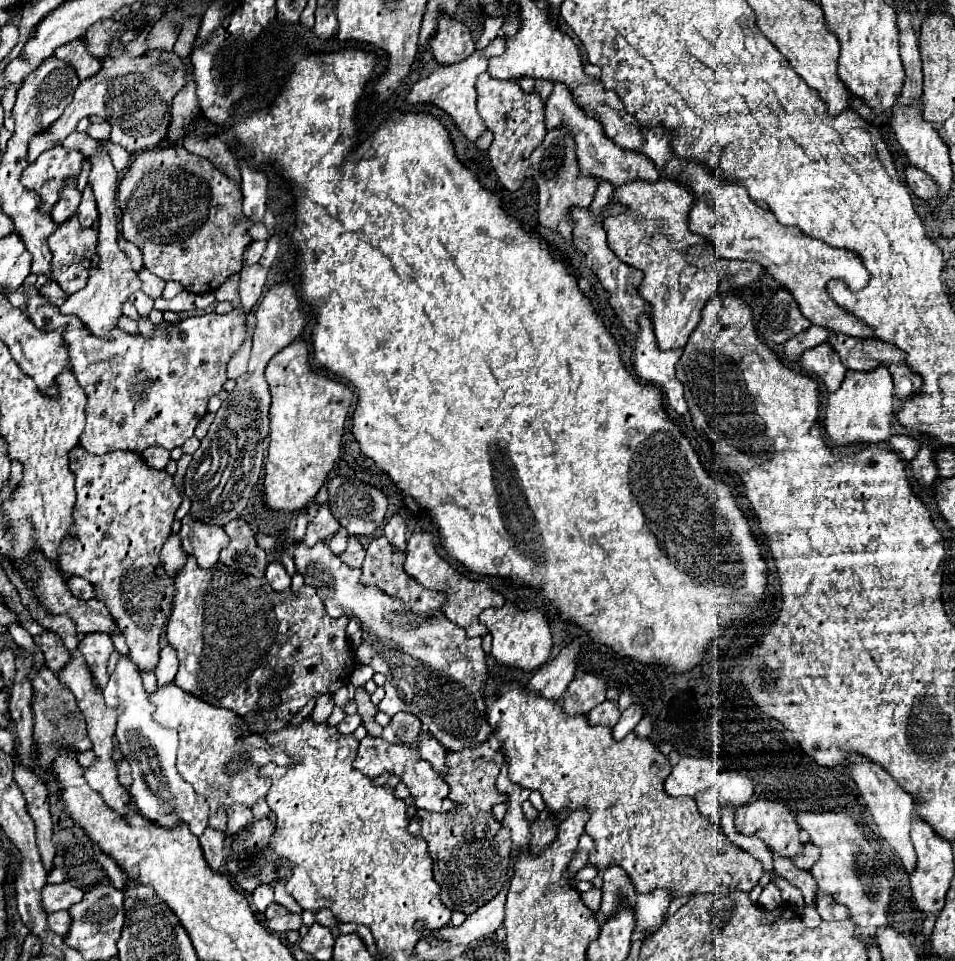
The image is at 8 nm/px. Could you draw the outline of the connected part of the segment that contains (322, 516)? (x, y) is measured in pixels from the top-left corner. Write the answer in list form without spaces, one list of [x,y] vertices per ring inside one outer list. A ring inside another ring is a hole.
[[[321,505],[319,511],[317,511],[317,515],[307,525],[307,535],[305,535],[303,543],[307,547],[313,547],[319,541],[329,543],[331,537],[337,533],[337,529],[339,529],[339,521],[331,515],[331,511],[329,511],[327,505]]]

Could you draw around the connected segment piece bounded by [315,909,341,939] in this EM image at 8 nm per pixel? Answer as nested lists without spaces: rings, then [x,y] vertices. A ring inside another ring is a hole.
[[[325,909],[325,911],[319,911],[315,917],[317,917],[317,923],[319,923],[319,925],[325,925],[325,927],[331,929],[331,933],[333,933],[335,939],[341,935],[341,931],[339,931],[339,927],[337,927],[337,919],[333,917],[333,913],[329,913],[329,911]]]

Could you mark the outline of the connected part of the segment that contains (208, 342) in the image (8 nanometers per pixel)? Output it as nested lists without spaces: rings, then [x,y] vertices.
[[[259,263],[251,267],[243,267],[239,273],[239,287],[241,287],[241,303],[243,311],[233,309],[227,315],[207,313],[197,317],[187,317],[179,325],[167,325],[169,333],[163,333],[159,327],[155,327],[155,337],[145,339],[143,335],[129,335],[121,329],[113,329],[109,337],[93,337],[85,335],[81,325],[77,325],[77,317],[65,317],[59,313],[55,305],[51,305],[45,297],[39,295],[35,287],[17,289],[17,293],[7,295],[13,307],[21,309],[39,329],[65,329],[65,343],[71,351],[71,371],[77,379],[77,383],[83,387],[87,395],[87,423],[85,431],[81,433],[81,447],[91,455],[105,455],[109,451],[133,451],[141,453],[147,447],[159,445],[167,451],[173,451],[175,447],[183,447],[183,443],[193,437],[193,431],[197,423],[207,413],[207,403],[211,395],[217,395],[227,381],[227,363],[237,353],[241,343],[245,341],[245,317],[249,309],[259,301],[265,285],[267,269]]]

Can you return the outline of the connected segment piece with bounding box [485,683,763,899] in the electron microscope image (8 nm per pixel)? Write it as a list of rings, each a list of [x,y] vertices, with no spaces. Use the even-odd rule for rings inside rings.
[[[487,683],[485,687],[485,693],[487,689],[499,689],[499,693],[491,699],[487,697],[485,703],[487,703],[487,717],[489,717],[489,723],[493,725],[493,735],[501,741],[501,749],[503,753],[509,757],[509,779],[513,783],[517,783],[519,787],[523,789],[529,789],[529,791],[539,791],[543,795],[543,801],[547,805],[547,809],[557,817],[557,821],[563,821],[567,817],[569,811],[575,811],[575,809],[587,809],[589,811],[589,821],[585,825],[585,833],[589,837],[593,837],[595,841],[595,851],[589,855],[589,865],[597,867],[599,873],[605,871],[607,867],[611,867],[613,863],[623,867],[635,887],[637,893],[651,893],[655,889],[665,889],[671,893],[671,899],[677,899],[681,895],[699,895],[699,893],[719,893],[721,887],[729,889],[729,891],[745,891],[749,893],[761,879],[763,875],[763,867],[761,863],[751,857],[747,851],[739,849],[737,845],[733,845],[721,829],[713,827],[711,821],[707,817],[703,817],[697,809],[697,803],[689,797],[669,797],[665,793],[664,783],[667,779],[667,775],[671,773],[671,765],[669,765],[669,759],[661,753],[657,753],[657,747],[649,741],[649,739],[639,739],[635,737],[633,733],[629,733],[623,741],[615,741],[611,737],[611,729],[593,729],[591,725],[585,725],[585,717],[565,717],[563,709],[561,709],[561,703],[553,703],[553,701],[545,701],[545,697],[537,697],[537,693],[529,693],[527,689],[523,689],[519,683],[505,683],[505,685],[499,685],[499,683]]]

